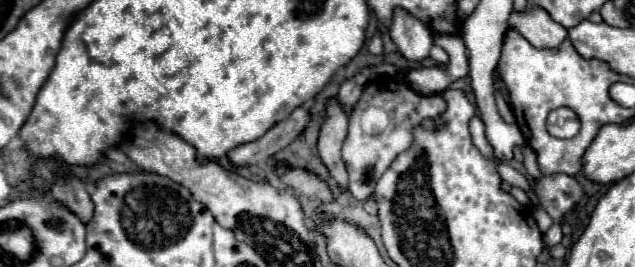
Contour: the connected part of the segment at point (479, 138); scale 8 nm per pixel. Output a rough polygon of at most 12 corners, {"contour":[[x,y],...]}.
{"contour":[[477,115],[471,119],[473,145],[487,159],[493,157],[493,149],[485,139],[485,125]]}

